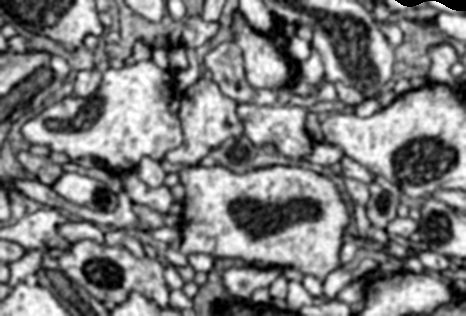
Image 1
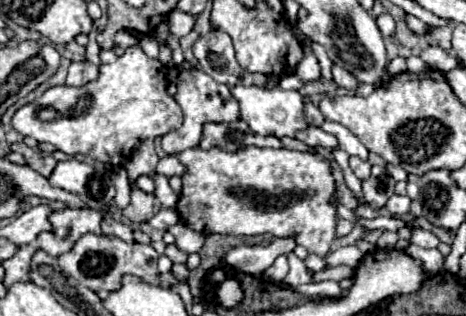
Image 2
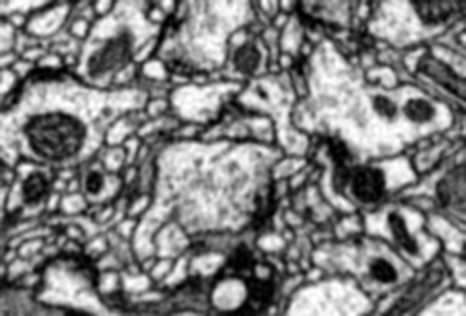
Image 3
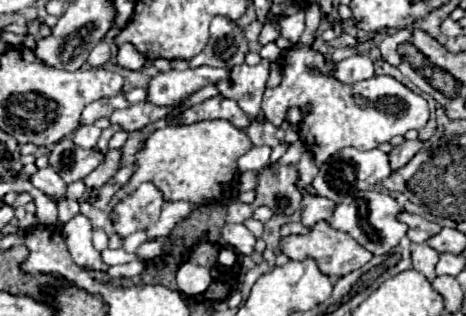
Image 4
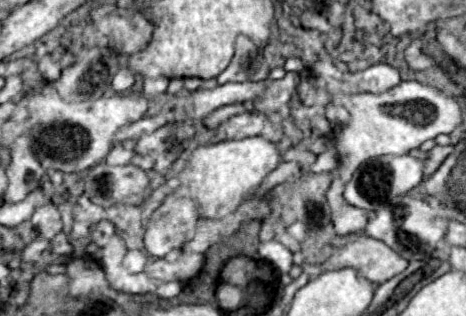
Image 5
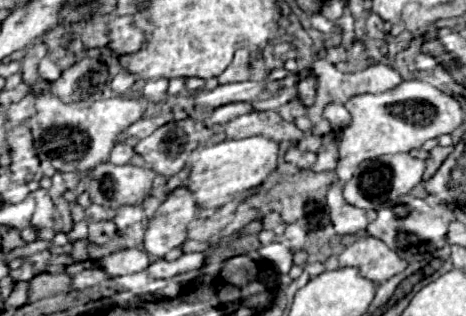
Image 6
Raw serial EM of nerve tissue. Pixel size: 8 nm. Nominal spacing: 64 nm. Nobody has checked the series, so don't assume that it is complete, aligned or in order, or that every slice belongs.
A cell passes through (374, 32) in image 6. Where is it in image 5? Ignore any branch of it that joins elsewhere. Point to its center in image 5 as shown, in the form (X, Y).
(366, 21)

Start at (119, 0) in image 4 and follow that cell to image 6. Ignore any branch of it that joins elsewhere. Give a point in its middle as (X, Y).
(123, 39)

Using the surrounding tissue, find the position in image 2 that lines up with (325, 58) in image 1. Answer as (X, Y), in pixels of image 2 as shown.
(318, 38)

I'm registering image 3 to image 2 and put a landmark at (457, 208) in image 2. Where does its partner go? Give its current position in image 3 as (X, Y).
(10, 208)

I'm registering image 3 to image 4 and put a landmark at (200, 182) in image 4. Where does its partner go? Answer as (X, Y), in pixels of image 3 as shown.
(228, 197)

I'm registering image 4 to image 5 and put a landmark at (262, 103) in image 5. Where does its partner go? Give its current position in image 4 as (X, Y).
(236, 88)

